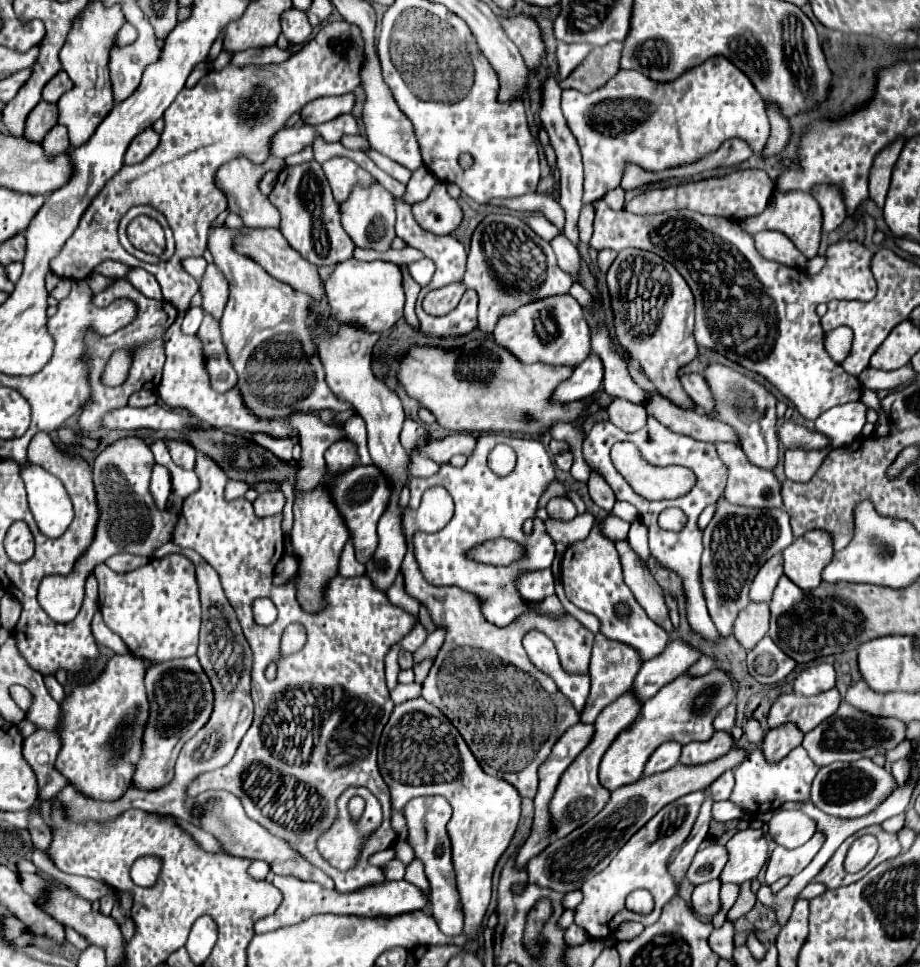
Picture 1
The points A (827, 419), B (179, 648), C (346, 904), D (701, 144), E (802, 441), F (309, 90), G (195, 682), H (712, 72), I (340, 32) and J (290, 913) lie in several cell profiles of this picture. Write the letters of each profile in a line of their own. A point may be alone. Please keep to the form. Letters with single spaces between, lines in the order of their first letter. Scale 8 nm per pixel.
A
B
C J
D H
E
F I
G

